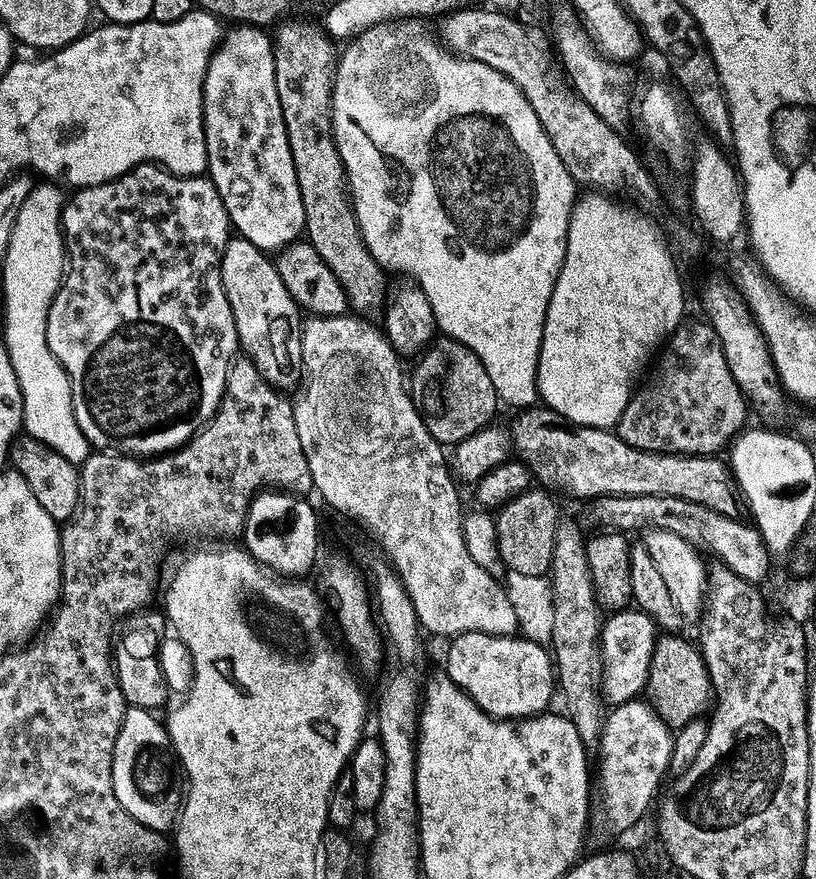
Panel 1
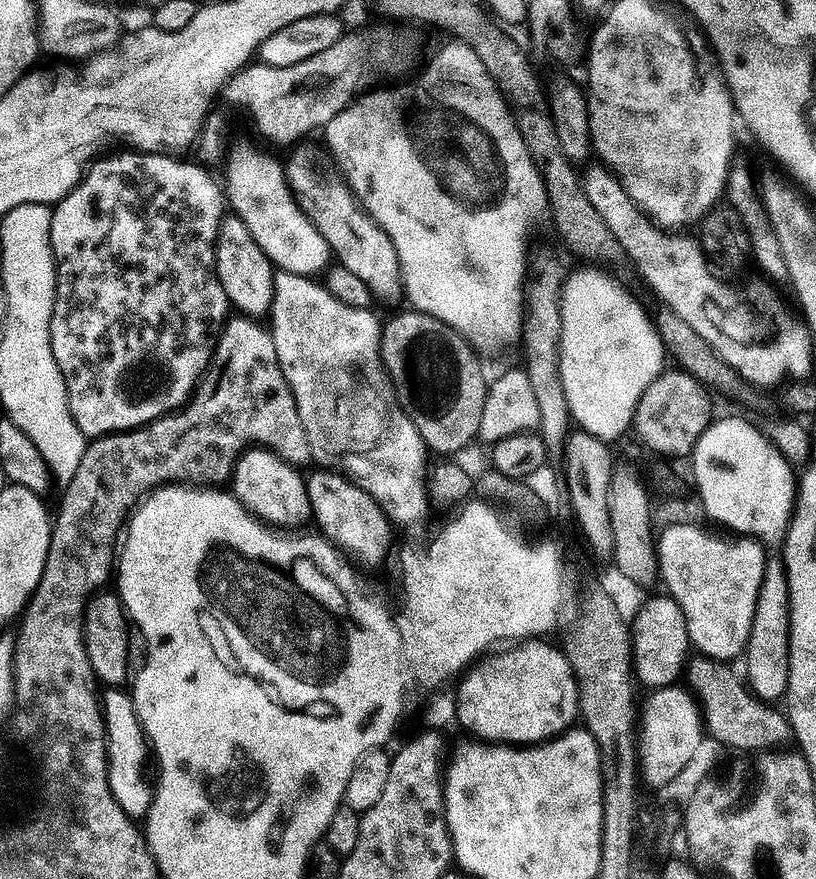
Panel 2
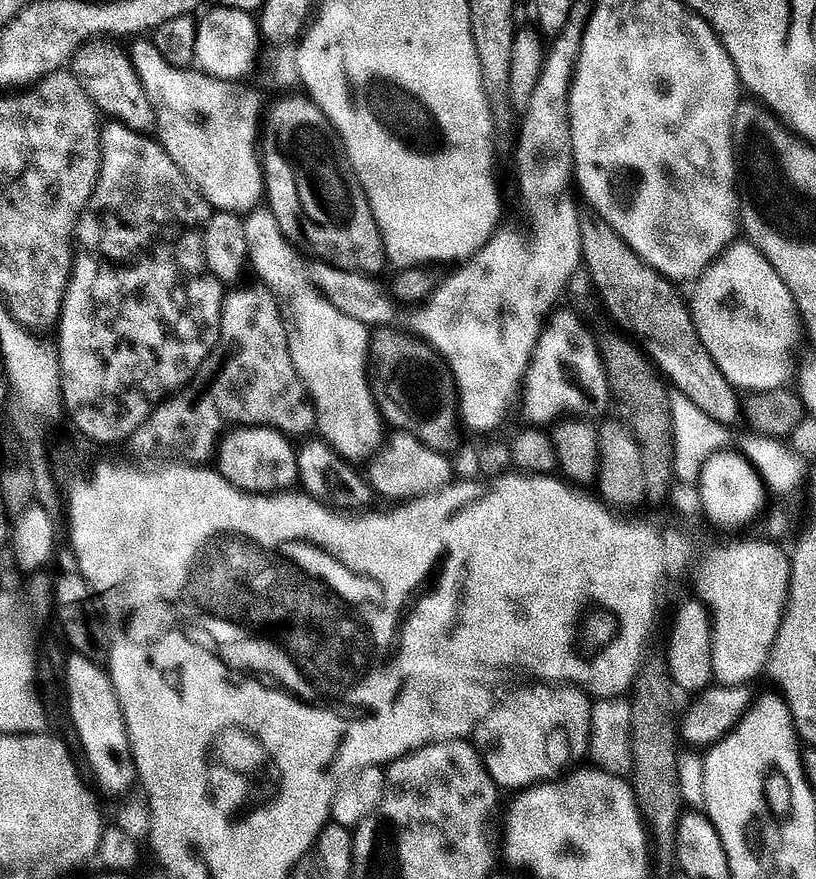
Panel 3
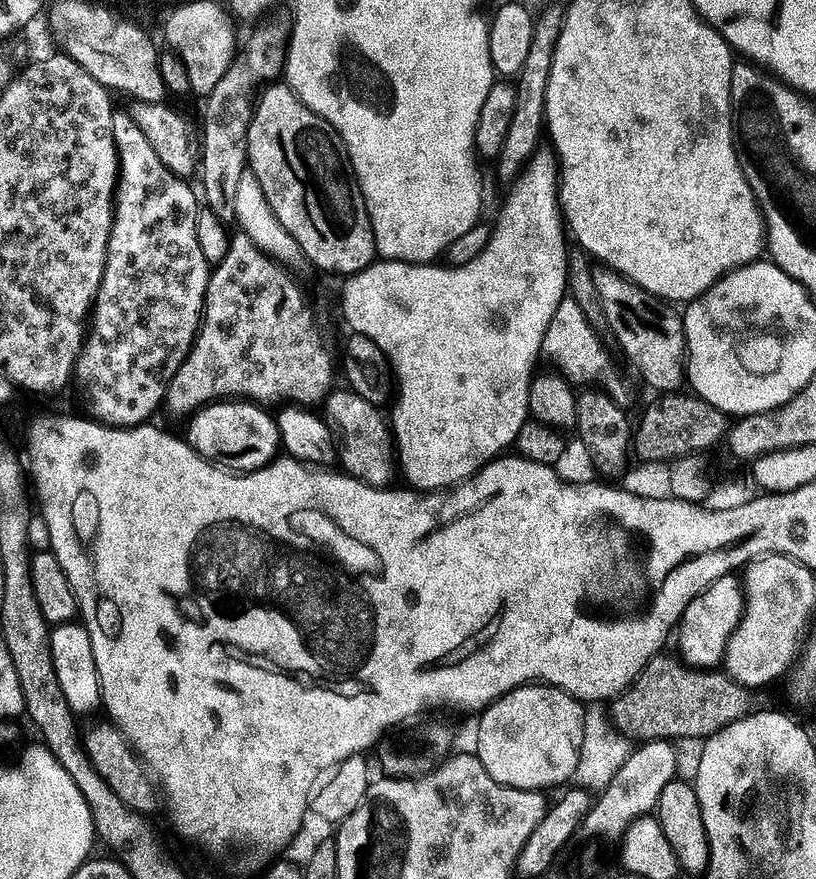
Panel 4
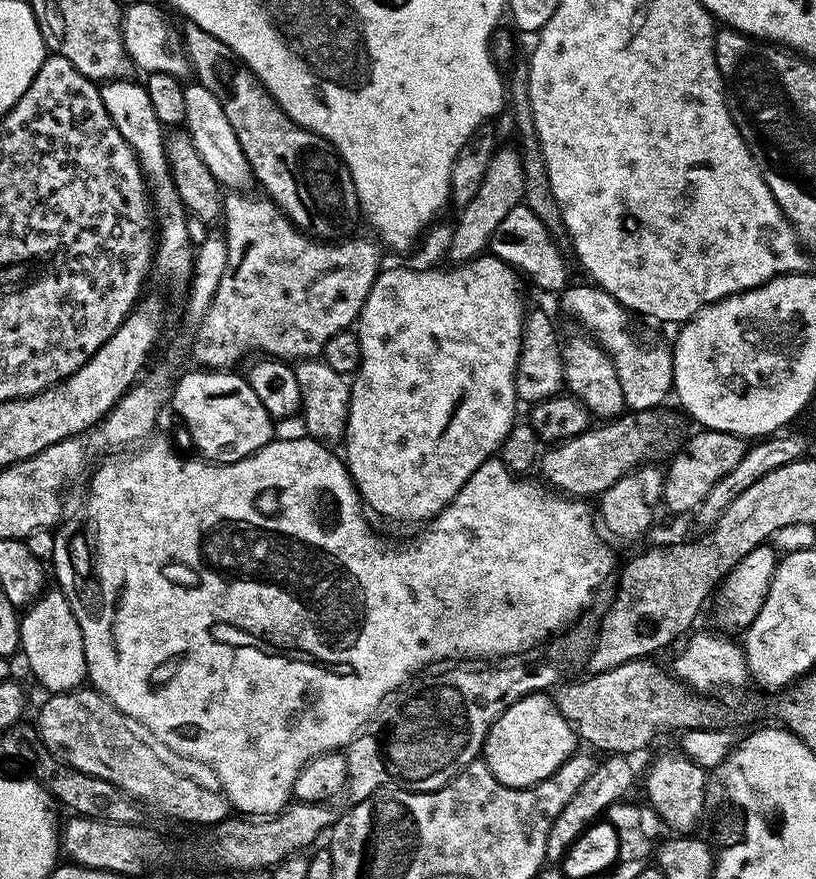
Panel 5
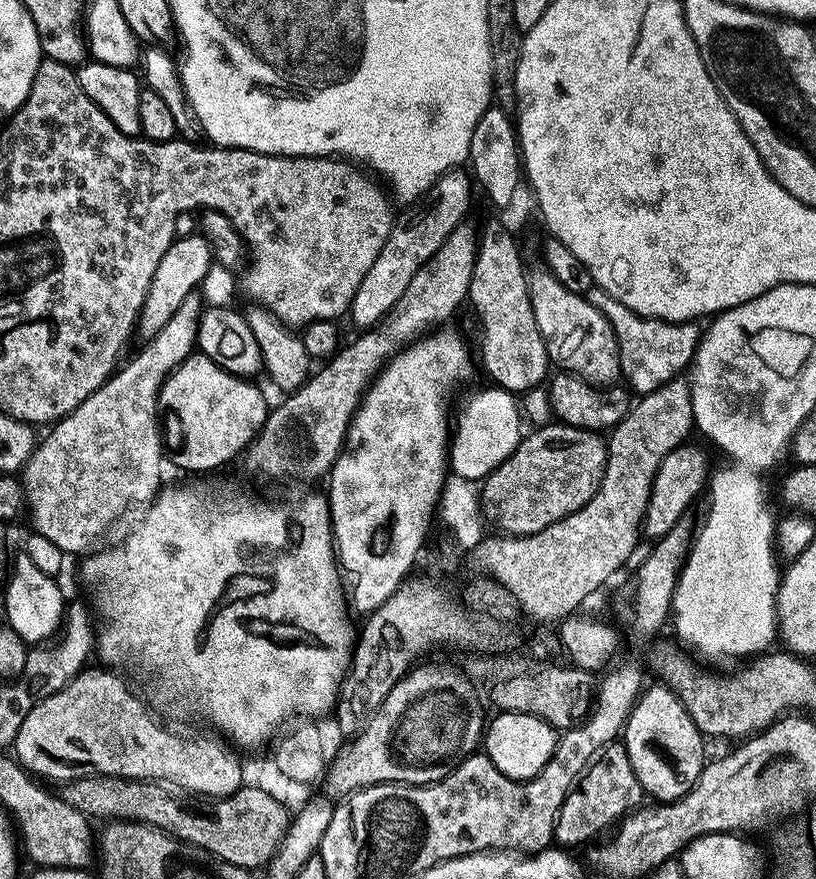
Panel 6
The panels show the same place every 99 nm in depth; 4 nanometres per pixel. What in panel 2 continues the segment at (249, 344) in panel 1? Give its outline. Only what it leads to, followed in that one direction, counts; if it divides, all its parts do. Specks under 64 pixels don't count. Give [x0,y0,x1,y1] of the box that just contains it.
[216,214,276,320]

